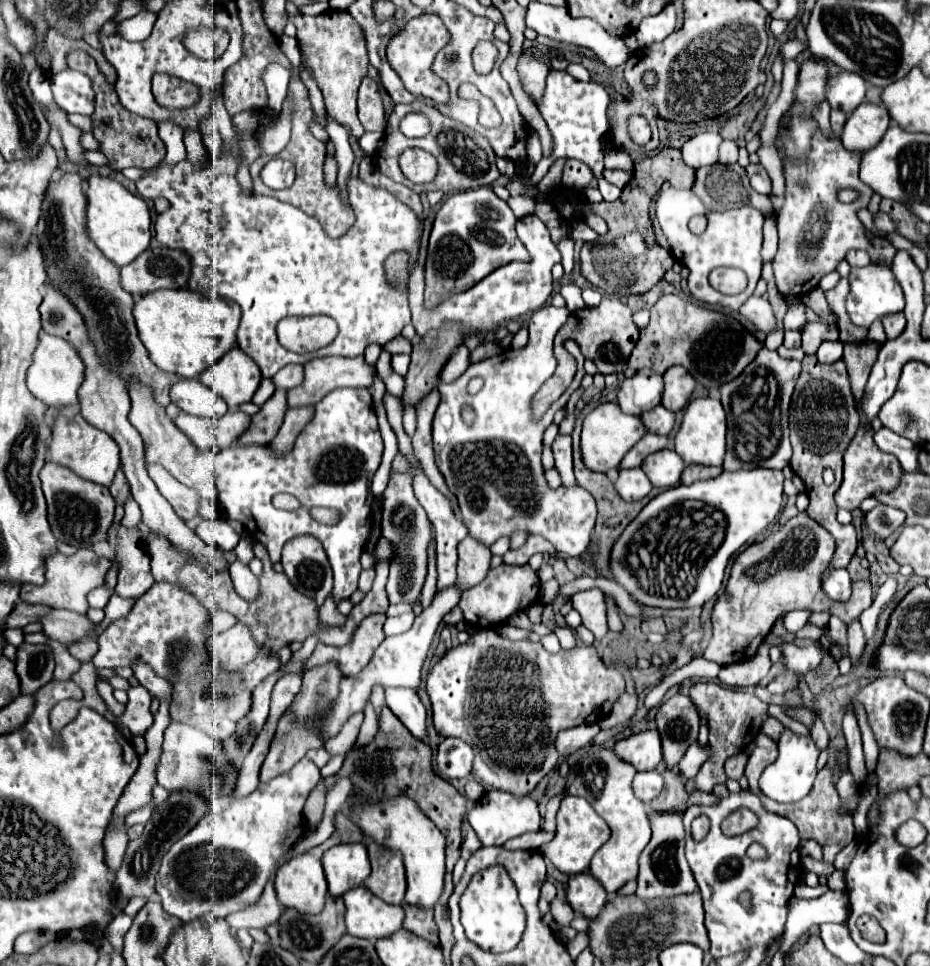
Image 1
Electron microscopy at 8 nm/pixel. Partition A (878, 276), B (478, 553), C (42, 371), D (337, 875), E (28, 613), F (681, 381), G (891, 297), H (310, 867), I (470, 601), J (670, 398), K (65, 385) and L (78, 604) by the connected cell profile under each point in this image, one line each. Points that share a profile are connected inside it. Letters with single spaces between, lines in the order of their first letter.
A G
B
C K
D
E
F J
H
I
L

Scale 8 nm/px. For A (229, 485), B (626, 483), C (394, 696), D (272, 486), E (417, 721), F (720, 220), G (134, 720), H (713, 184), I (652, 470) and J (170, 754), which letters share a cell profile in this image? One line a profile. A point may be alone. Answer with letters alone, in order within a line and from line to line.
A D
B
C E
F
G
H
I
J

